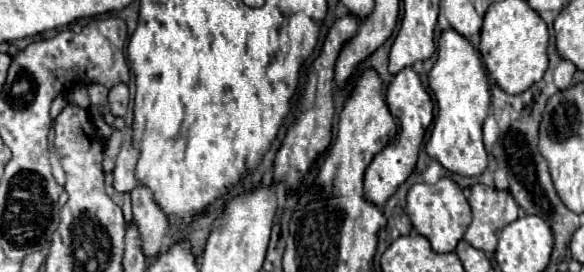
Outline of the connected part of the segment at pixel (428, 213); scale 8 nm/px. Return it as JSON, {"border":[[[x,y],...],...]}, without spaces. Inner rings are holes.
{"border":[[[442,177],[434,185],[418,183],[412,185],[406,197],[406,213],[414,225],[414,229],[426,237],[436,253],[450,253],[456,249],[456,243],[462,239],[464,231],[472,221],[470,205],[462,193],[462,189],[448,177]]]}

